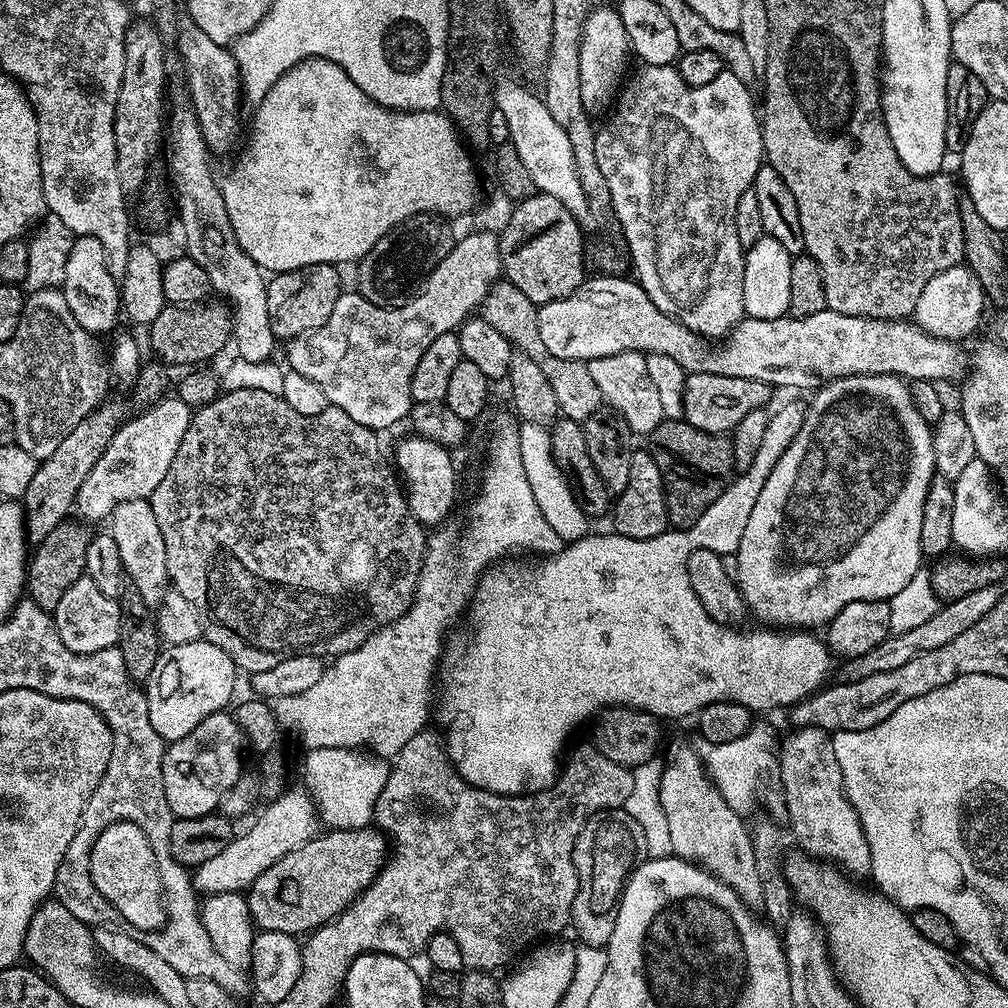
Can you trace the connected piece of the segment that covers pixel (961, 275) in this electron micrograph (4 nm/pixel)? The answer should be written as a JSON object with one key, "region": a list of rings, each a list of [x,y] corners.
{"region":[[[959,264],[936,274],[926,282],[912,315],[913,323],[931,336],[962,342],[978,328],[986,305],[984,287],[967,265]]]}

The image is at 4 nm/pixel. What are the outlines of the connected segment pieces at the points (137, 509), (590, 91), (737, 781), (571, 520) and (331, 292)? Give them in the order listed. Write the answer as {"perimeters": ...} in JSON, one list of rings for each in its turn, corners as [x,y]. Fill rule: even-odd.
{"perimeters":[[[[147,499],[122,502],[113,510],[110,524],[112,537],[118,542],[118,550],[122,554],[127,579],[129,581],[132,579],[136,583],[136,588],[140,591],[137,593],[150,606],[159,605],[164,599],[170,577],[166,542],[162,538],[162,530],[158,530],[158,518],[154,518],[151,503]]],[[[593,7],[584,19],[583,28],[580,29],[580,53],[578,54],[578,78],[582,90],[582,106],[588,111],[589,116],[603,117],[615,105],[622,81],[626,76],[624,63],[627,62],[628,56],[630,57],[630,45],[626,26],[622,26],[619,11],[615,7]]],[[[760,718],[737,740],[725,744],[703,745],[702,759],[707,775],[722,794],[724,801],[736,812],[747,813],[747,808],[754,807],[761,800],[774,815],[785,815],[785,794],[778,775],[778,756],[774,751],[777,744],[775,730],[764,721],[764,718]]],[[[528,422],[521,423],[519,430],[519,453],[522,454],[526,478],[529,479],[530,490],[533,491],[538,508],[545,515],[546,522],[550,523],[554,532],[564,542],[580,540],[581,537],[589,535],[591,519],[578,506],[576,495],[573,494],[568,480],[562,474],[557,463],[554,462],[549,436],[550,430],[542,425]]],[[[316,263],[298,271],[275,273],[266,284],[267,302],[264,310],[271,316],[269,333],[275,339],[287,342],[321,328],[333,313],[334,304],[342,294],[339,272],[335,265]]]]}

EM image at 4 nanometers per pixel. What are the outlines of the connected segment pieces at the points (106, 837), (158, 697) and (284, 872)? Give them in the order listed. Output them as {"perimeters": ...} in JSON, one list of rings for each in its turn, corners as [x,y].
{"perimeters":[[[[125,820],[111,824],[94,842],[90,870],[94,886],[120,911],[126,925],[133,924],[141,933],[158,929],[165,922],[163,883],[155,864],[150,838],[142,828]]],[[[206,638],[165,647],[146,681],[150,726],[165,742],[186,738],[207,716],[223,712],[233,703],[236,676],[236,663]]],[[[372,826],[351,830],[328,830],[325,836],[320,834],[307,840],[302,846],[290,850],[290,854],[278,858],[278,862],[274,862],[274,866],[270,866],[270,870],[263,872],[252,887],[247,889],[248,912],[252,916],[253,925],[262,932],[285,932],[299,937],[322,924],[327,924],[373,884],[386,863],[389,848],[390,844],[384,833]]]]}

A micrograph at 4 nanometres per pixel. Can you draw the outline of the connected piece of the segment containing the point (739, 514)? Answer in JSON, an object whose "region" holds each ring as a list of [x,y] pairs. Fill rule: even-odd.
{"region":[[[792,400],[769,415],[766,430],[763,432],[750,466],[743,469],[740,475],[733,477],[726,490],[700,516],[697,516],[691,525],[680,530],[682,542],[687,543],[689,554],[692,555],[694,550],[704,549],[712,550],[723,556],[735,555],[737,549],[740,548],[741,540],[743,540],[746,522],[750,518],[751,511],[754,510],[755,503],[758,502],[758,496],[762,494],[765,480],[773,472],[774,466],[785,450],[789,448],[790,443],[797,437],[798,431],[802,428],[805,414],[805,403]]]}

